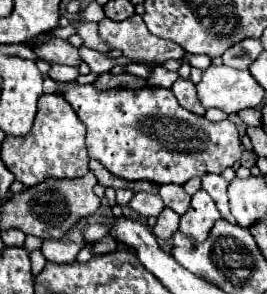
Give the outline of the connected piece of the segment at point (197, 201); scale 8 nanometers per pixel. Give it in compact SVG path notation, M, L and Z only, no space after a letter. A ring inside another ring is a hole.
M202 189L192 197L192 203L186 215L180 217L180 231L192 243L202 243L220 217L222 215L216 209L216 203L212 203L212 197L208 197L208 193Z

